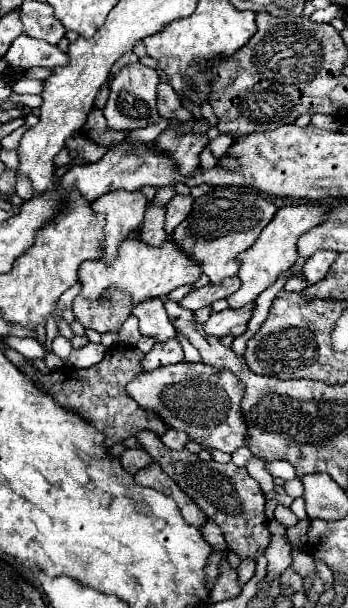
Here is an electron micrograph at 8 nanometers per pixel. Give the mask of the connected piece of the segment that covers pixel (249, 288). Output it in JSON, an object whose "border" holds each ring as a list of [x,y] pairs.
{"border":[[[293,204],[293,206],[279,208],[275,218],[263,228],[263,232],[255,240],[255,244],[237,256],[239,264],[241,264],[241,268],[239,268],[241,288],[227,298],[229,308],[239,310],[243,306],[253,304],[257,300],[257,296],[265,288],[269,288],[277,280],[277,276],[281,272],[289,270],[295,264],[295,260],[299,258],[299,254],[297,254],[297,238],[301,234],[305,234],[307,230],[315,228],[319,222],[323,222],[323,214],[327,210],[329,208],[325,208],[325,206],[307,206],[307,204]]]}

